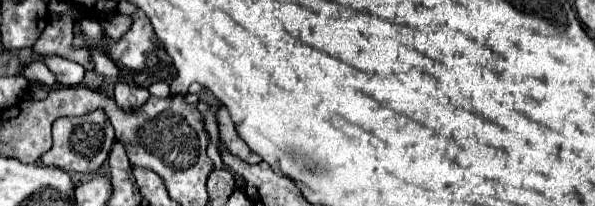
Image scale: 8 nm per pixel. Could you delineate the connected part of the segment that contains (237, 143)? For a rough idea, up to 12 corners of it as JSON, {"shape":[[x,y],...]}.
{"shape":[[227,107],[217,111],[223,145],[241,161],[261,163],[237,135]]}

